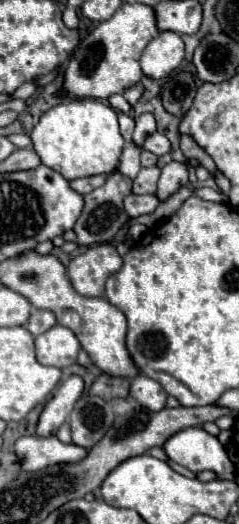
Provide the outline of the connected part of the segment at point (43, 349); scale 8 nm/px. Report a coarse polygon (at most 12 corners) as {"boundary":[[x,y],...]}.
{"boundary":[[55,324],[35,338],[37,362],[67,368],[81,344],[69,328]]}

